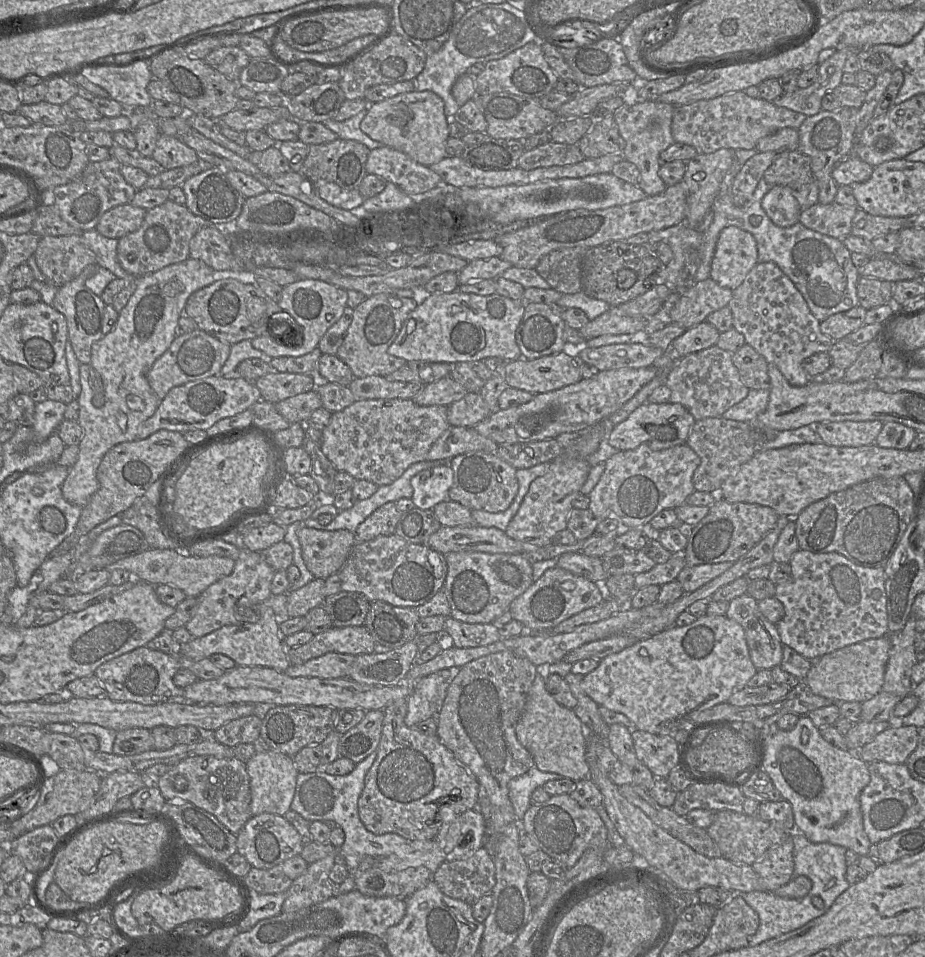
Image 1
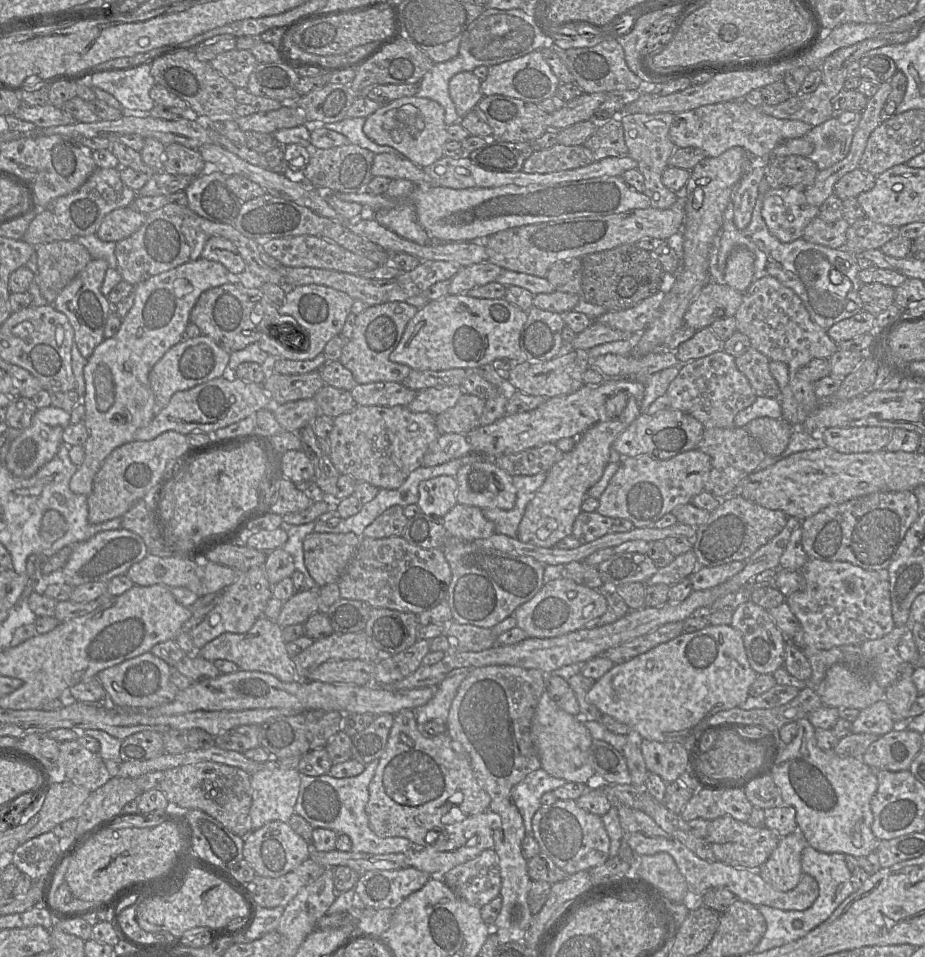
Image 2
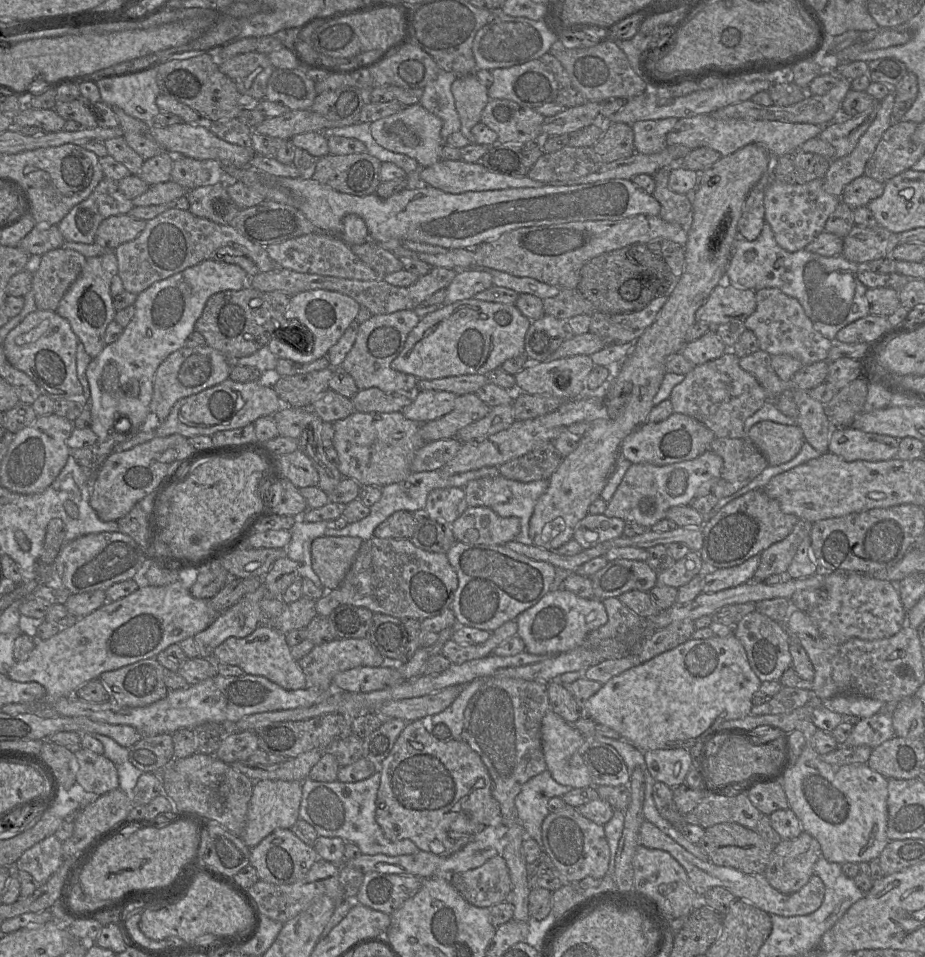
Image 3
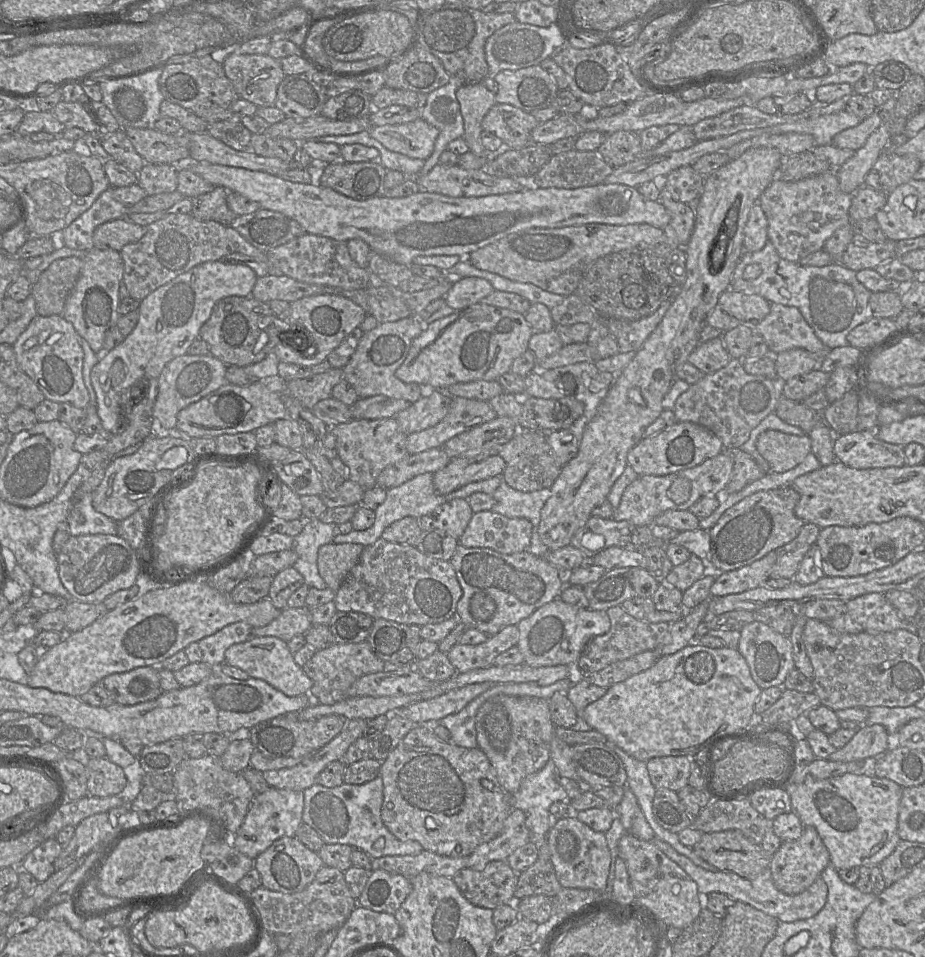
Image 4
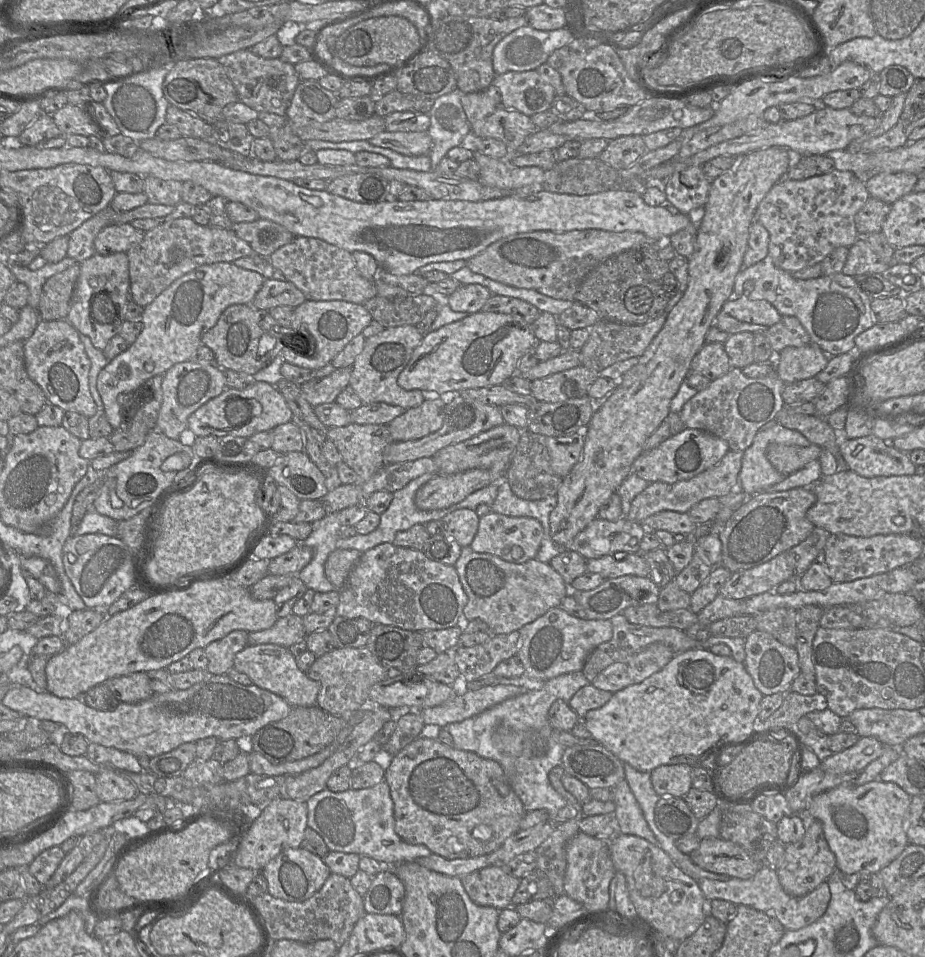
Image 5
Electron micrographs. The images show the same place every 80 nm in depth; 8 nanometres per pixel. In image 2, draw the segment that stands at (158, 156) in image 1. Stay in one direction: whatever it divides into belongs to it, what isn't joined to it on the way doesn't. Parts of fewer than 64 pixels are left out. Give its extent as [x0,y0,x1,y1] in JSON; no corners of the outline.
[163,144,204,176]

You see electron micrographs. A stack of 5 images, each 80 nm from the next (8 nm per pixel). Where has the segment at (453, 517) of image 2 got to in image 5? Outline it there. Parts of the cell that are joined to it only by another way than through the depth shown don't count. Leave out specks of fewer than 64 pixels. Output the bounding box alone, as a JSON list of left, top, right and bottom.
[470,511,543,563]

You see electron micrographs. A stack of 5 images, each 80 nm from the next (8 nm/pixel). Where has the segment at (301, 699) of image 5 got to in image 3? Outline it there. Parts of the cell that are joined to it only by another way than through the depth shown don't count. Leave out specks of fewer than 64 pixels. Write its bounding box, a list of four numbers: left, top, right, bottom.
[212,623,306,690]

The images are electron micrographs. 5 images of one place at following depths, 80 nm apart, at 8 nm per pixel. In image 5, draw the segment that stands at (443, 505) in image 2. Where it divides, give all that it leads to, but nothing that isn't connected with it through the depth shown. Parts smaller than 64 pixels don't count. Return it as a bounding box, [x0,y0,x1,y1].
[441,508,479,546]

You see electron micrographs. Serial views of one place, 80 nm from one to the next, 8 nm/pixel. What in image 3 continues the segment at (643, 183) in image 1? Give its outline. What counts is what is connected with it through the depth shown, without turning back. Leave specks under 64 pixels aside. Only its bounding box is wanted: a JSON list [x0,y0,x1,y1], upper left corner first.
[631,118,692,232]

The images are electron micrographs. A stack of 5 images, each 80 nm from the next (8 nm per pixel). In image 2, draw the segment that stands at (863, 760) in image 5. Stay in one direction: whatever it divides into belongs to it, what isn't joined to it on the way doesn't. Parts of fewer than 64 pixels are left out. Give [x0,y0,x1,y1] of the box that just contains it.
[852,699,895,736]

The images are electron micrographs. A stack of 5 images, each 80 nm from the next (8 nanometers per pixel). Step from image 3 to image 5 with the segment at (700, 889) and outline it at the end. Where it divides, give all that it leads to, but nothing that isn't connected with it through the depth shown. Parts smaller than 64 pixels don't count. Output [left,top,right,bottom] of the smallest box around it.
[698,865,831,930]

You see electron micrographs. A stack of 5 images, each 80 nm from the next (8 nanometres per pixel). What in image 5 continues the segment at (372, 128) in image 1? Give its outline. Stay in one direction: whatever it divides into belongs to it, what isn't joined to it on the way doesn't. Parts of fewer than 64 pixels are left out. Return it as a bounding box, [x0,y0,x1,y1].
[368,131,432,156]

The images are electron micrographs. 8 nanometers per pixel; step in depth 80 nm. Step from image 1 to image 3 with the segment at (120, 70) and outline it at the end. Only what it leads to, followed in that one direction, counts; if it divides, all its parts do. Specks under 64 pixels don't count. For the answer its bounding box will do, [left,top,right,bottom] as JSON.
[96,68,160,125]

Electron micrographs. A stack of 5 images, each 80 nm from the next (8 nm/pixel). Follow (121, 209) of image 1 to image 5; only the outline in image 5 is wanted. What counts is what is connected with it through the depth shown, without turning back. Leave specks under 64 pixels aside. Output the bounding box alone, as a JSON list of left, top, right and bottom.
[94,223,144,256]

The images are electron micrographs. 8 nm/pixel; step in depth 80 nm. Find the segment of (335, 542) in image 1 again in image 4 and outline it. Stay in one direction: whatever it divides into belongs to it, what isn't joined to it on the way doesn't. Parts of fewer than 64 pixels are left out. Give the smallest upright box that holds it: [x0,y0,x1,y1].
[317,542,363,592]

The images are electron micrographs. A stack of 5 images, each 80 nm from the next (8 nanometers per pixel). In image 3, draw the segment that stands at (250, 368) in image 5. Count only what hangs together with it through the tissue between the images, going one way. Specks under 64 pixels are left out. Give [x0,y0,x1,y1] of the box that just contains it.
[195,288,301,361]

